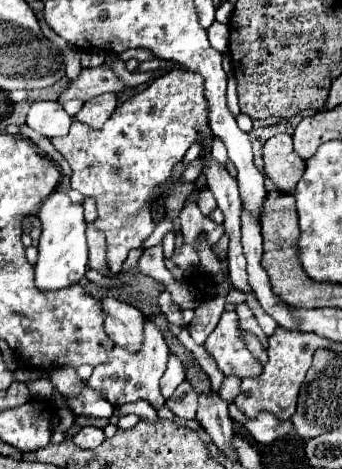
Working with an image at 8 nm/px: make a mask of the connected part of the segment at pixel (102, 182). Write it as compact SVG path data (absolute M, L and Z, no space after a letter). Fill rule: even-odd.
M169 71L167 75L155 79L151 87L133 95L123 105L119 105L103 129L95 131L83 123L73 121L69 135L51 139L53 147L65 157L71 167L71 187L83 195L97 199L99 217L95 227L107 237L107 265L111 273L119 273L121 265L127 259L131 249L141 247L141 243L153 231L153 219L149 211L151 193L171 175L171 169L177 161L183 159L187 149L193 143L200 143L202 148L211 147L214 135L209 126L209 103L203 95L203 79L199 73L191 71Z

